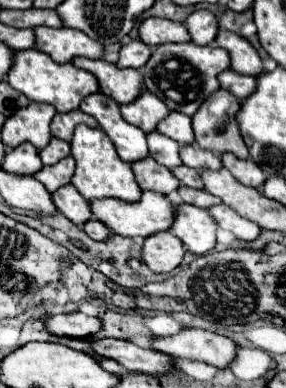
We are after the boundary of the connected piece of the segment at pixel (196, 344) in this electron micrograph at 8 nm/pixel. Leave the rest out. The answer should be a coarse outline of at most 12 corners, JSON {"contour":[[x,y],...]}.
{"contour":[[204,329],[158,337],[154,349],[174,359],[230,367],[236,341]]}

